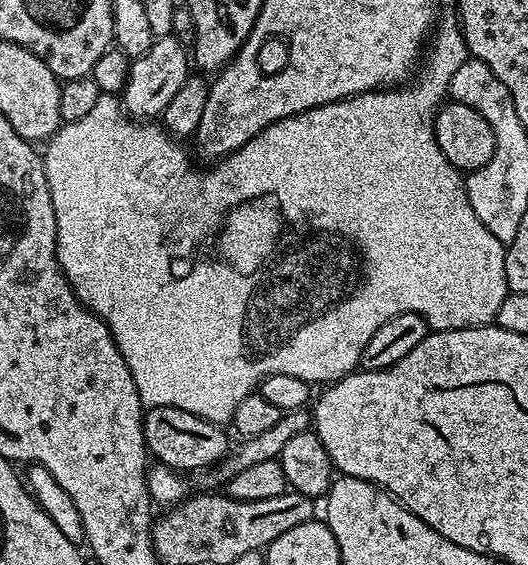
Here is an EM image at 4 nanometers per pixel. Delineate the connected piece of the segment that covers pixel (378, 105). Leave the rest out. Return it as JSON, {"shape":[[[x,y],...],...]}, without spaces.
{"shape":[[[452,17],[450,18],[445,18],[442,22],[440,19],[439,25],[436,27],[435,33],[431,38],[433,51],[430,54],[428,51],[424,55],[415,77],[408,84],[402,85],[400,88],[372,90],[366,94],[356,94],[350,98],[344,98],[338,102],[328,102],[322,106],[311,108],[302,114],[296,114],[290,118],[279,120],[275,124],[263,128],[263,132],[259,132],[259,136],[247,140],[247,144],[243,144],[241,150],[236,150],[235,153],[228,154],[226,158],[220,159],[216,164],[210,165],[213,166],[210,170],[196,170],[193,167],[192,160],[189,159],[188,152],[180,146],[182,143],[176,137],[171,136],[163,125],[153,120],[137,121],[130,118],[125,112],[124,105],[111,94],[102,93],[99,96],[99,100],[95,100],[95,108],[91,108],[91,112],[87,112],[87,116],[83,116],[80,120],[75,120],[74,122],[66,122],[57,127],[57,131],[54,132],[52,138],[48,139],[47,145],[44,147],[46,150],[43,150],[45,175],[47,176],[47,184],[51,192],[51,204],[55,208],[55,220],[57,221],[57,259],[61,265],[61,271],[65,273],[65,278],[71,284],[77,299],[90,312],[95,316],[99,316],[107,324],[107,328],[113,337],[113,342],[119,348],[119,352],[131,372],[131,380],[135,380],[137,391],[141,397],[142,407],[170,406],[171,408],[183,408],[183,412],[191,412],[195,416],[207,419],[208,422],[229,424],[232,423],[235,416],[235,408],[239,408],[239,404],[243,404],[246,396],[254,393],[260,387],[261,381],[267,376],[275,376],[276,374],[299,376],[310,384],[316,384],[316,382],[332,384],[338,378],[354,373],[361,361],[363,348],[367,348],[367,340],[371,340],[371,336],[375,336],[375,331],[381,325],[387,324],[387,320],[391,320],[391,316],[399,316],[403,312],[418,314],[428,324],[430,331],[462,330],[472,326],[487,326],[496,319],[499,312],[499,304],[503,304],[507,293],[505,285],[506,247],[499,240],[495,240],[495,236],[491,236],[491,232],[487,232],[487,228],[483,228],[483,224],[479,224],[479,216],[475,216],[475,208],[471,208],[471,204],[467,200],[465,178],[462,171],[456,170],[447,160],[447,156],[443,156],[443,152],[435,140],[435,128],[433,127],[435,116],[446,101],[449,85],[451,84],[451,76],[455,76],[459,64],[463,64],[471,56],[469,49],[465,46],[465,37],[461,34],[458,23]]]}

